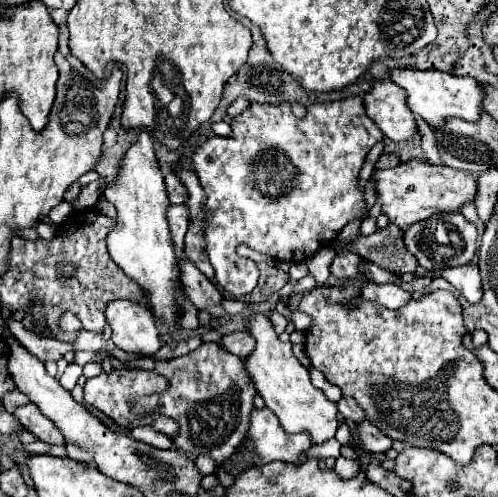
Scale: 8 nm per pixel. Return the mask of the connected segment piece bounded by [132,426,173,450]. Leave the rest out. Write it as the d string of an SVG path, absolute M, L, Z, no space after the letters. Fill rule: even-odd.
M136 426L136 428L132 430L132 436L134 436L136 440L148 442L148 444L152 444L152 446L156 446L156 448L160 448L163 450L173 447L173 440L171 437L167 435L164 436L164 434L156 432L156 430L148 428L148 426ZM164 440L166 440L166 442L164 442Z

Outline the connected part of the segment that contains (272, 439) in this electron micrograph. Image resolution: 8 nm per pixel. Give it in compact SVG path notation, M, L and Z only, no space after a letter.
M268 408L254 410L252 412L252 424L248 430L248 438L254 442L250 450L246 450L242 462L238 468L246 468L250 464L266 464L272 460L284 460L284 462L298 462L298 456L310 448L310 436L302 434L286 434Z

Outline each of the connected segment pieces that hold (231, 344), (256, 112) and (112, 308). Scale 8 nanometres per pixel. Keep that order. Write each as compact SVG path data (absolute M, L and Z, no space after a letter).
M246 330L232 332L232 334L224 336L222 338L222 344L226 346L228 352L234 352L240 358L246 358L254 350L254 338Z
M350 96L346 100L338 100L338 102L326 102L326 104L312 104L308 108L308 114L302 118L302 120L296 120L292 110L290 110L290 104L278 104L278 106L272 106L272 104L252 104L248 110L244 110L242 114L238 114L232 122L232 136L230 138L220 138L220 136L214 136L210 140L206 140L196 152L194 152L194 158L192 158L192 164L194 164L194 170L196 170L196 176L200 178L202 186L204 186L204 192L206 192L206 208L208 208L208 214L206 214L206 250L208 250L208 258L216 270L216 280L218 284L232 292L232 296L244 296L248 294L254 286L256 286L256 280L258 280L258 268L256 264L250 260L250 258L242 258L236 254L236 246L238 244L246 244L250 246L252 250L256 252L262 252L266 256L272 256L274 260L286 260L286 262L306 262L312 254L316 254L320 248L324 246L330 246L332 240L340 234L340 230L352 222L354 218L366 218L368 216L368 208L366 208L366 200L364 200L364 190L360 190L358 186L358 174L360 174L360 168L364 164L364 158L366 154L370 152L370 148L378 142L384 140L384 134L382 130L366 116L366 108L364 108L364 100L362 96Z
M112 300L110 306L106 306L106 320L112 328L112 342L124 350L124 352L134 352L134 354L146 354L152 356L158 348L160 348L160 332L156 328L156 320L152 316L152 312L148 310L148 306L144 302L128 302L128 300Z

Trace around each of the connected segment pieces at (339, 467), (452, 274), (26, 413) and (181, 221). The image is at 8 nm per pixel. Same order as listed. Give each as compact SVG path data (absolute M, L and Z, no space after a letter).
M343 456L335 460L333 468L336 470L336 473L344 479L353 478L360 472L360 467L356 461L344 458Z
M466 264L458 268L446 268L442 272L442 278L446 278L458 292L470 302L478 304L482 300L482 284L480 284L480 274L476 264Z
M32 404L16 408L14 416L24 424L28 432L36 434L40 440L50 444L66 444L66 440L62 440L62 432L58 432L58 426L52 424L48 416L42 416L42 412L38 412L38 408L34 408Z
M170 206L168 210L168 224L170 224L170 232L172 232L172 238L174 238L174 244L176 244L176 250L178 250L178 260L182 258L182 252L184 252L184 234L188 230L188 220L190 220L190 212L182 206Z

